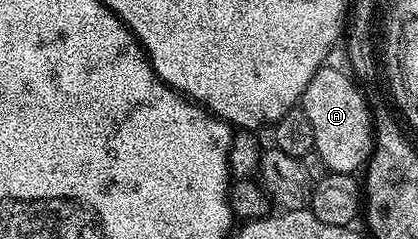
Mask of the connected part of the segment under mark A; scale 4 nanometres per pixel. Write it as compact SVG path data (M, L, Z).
M325 64L318 72L314 72L310 84L306 84L302 109L310 119L310 125L314 127L315 151L322 158L326 170L334 174L355 175L372 156L374 114L371 109L368 111L368 102L364 99L363 92L352 83L353 75L348 72L343 74L338 67L332 65Z

